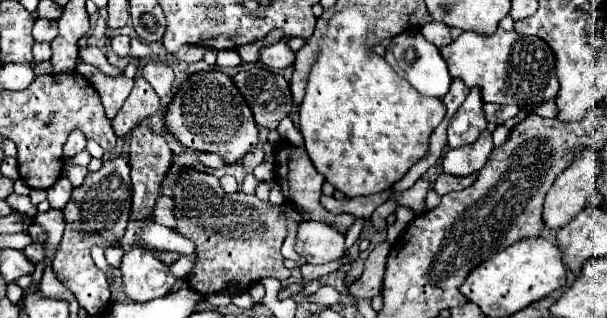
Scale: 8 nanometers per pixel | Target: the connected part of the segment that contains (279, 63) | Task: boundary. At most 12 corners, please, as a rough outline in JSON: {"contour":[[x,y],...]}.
{"contour":[[281,40],[259,50],[269,68],[289,68],[295,52]]}

